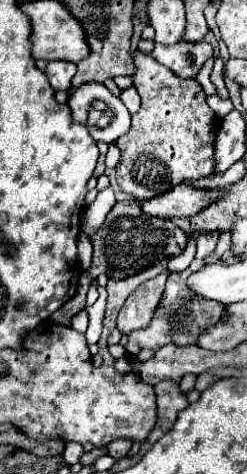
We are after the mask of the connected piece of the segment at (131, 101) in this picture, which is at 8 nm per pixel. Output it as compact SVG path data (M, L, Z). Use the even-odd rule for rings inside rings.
M135 87L125 89L125 91L121 93L121 97L119 97L119 99L121 99L121 101L123 101L123 105L129 109L129 113L137 113L137 109L139 109L141 101L139 101L139 95L137 95Z

